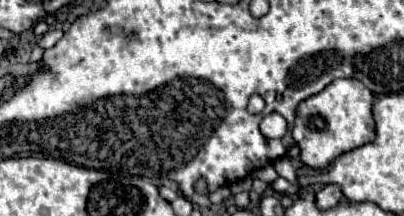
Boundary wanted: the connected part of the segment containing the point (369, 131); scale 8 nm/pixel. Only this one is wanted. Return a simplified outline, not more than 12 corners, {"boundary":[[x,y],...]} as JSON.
{"boundary":[[335,79],[301,101],[293,139],[325,169],[375,139],[371,91]]}

